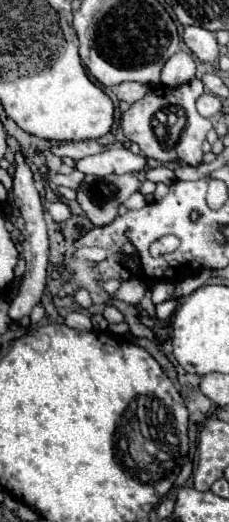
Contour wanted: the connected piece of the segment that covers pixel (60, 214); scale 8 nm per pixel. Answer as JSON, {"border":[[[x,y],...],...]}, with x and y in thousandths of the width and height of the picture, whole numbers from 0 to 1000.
{"border":[[[271,385],[218,389],[210,408],[218,408],[218,416],[227,416],[245,427],[279,427],[288,420],[306,420],[306,397],[297,397],[297,393],[279,393]]]}

